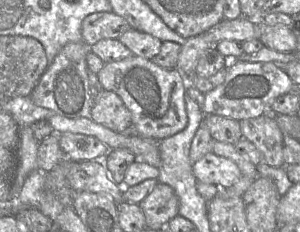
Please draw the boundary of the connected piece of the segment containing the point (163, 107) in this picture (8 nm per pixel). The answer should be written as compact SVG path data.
M133 55L105 63L97 77L104 90L115 92L122 99L131 113L132 125L141 137L161 140L177 134L187 126L185 94L188 81L178 69L165 69L150 59Z

